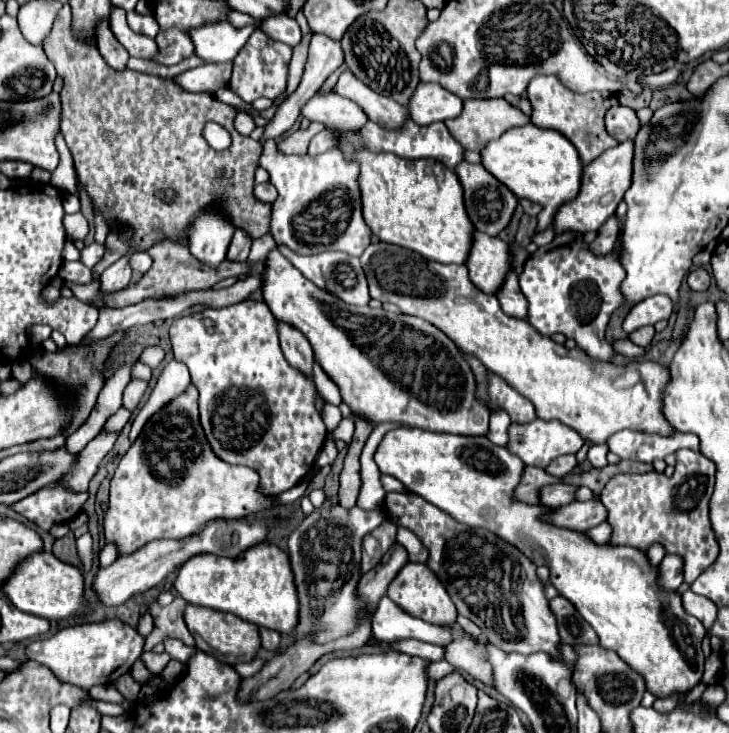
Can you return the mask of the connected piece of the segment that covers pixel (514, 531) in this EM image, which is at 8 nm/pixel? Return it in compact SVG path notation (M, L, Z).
M398 427L384 435L374 453L374 461L382 473L400 479L406 489L424 497L428 503L436 505L452 519L472 527L488 529L506 543L516 545L516 549L520 549L534 565L546 565L550 569L550 583L556 587L556 591L564 599L568 599L576 607L576 611L580 611L580 615L592 625L604 649L616 651L622 661L626 661L634 671L644 677L650 693L654 693L656 697L668 697L674 691L684 693L700 683L704 671L702 639L706 635L706 629L696 617L686 613L680 593L668 591L658 585L660 569L648 561L646 553L640 553L638 549L632 549L628 545L596 545L592 539L588 539L588 535L580 531L550 525L544 519L552 513L550 507L516 501L514 489L522 479L524 461L512 455L506 447L494 445L486 437L462 437L412 427Z

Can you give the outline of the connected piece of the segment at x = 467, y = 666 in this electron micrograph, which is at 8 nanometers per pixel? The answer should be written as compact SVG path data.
M458 623L452 625L454 641L446 647L446 661L456 669L470 673L474 679L492 685L492 667L484 657L484 647L476 643L472 635L468 635Z

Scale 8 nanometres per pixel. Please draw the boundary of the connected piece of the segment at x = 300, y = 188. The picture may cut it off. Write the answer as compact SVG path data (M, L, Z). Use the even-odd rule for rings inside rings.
M266 141L264 153L260 157L260 165L270 173L270 183L278 189L278 199L274 201L272 223L270 223L270 231L276 243L286 245L300 255L314 255L326 249L346 251L354 257L360 257L364 253L364 249L370 245L372 231L368 229L362 215L362 197L360 197L360 185L358 185L360 165L356 159L344 157L342 149L330 149L314 157L308 153L292 157L292 155L278 153L274 141Z

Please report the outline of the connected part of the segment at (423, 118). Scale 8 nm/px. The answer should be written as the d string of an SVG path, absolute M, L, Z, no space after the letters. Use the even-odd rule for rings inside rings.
M420 83L410 99L410 115L418 125L454 119L462 113L464 101L436 83Z

